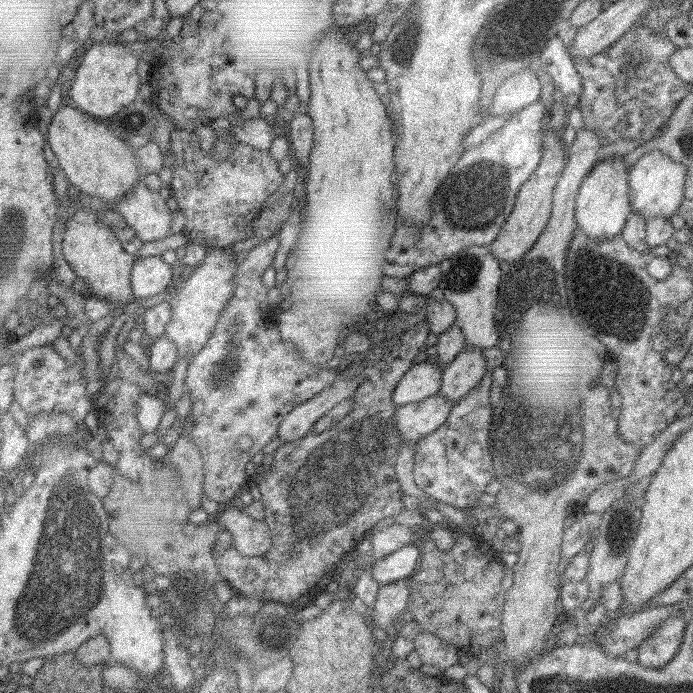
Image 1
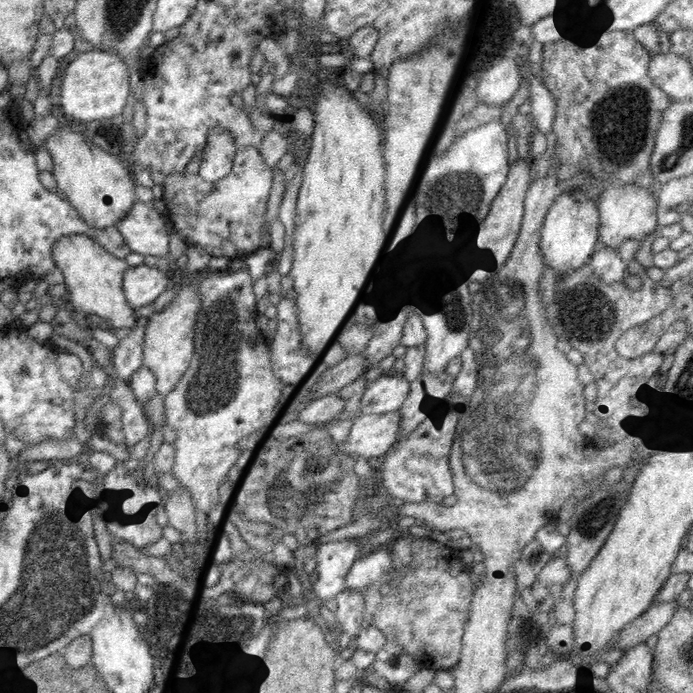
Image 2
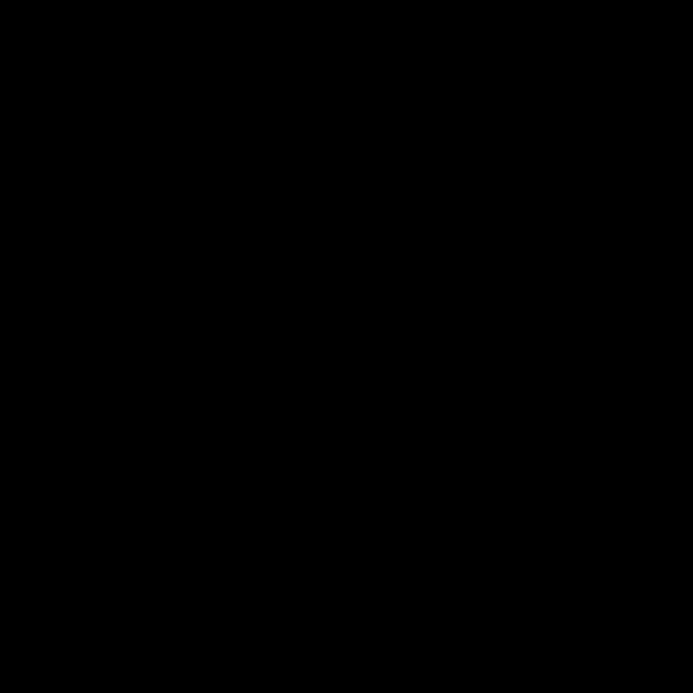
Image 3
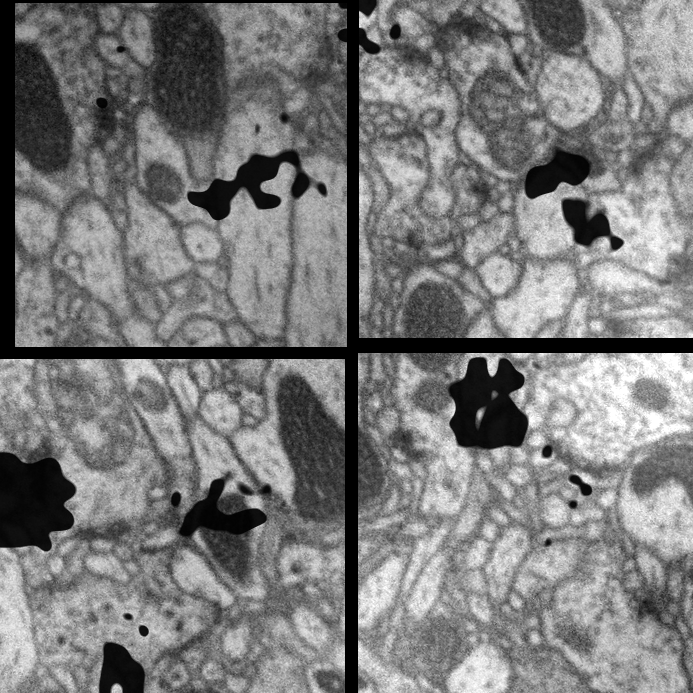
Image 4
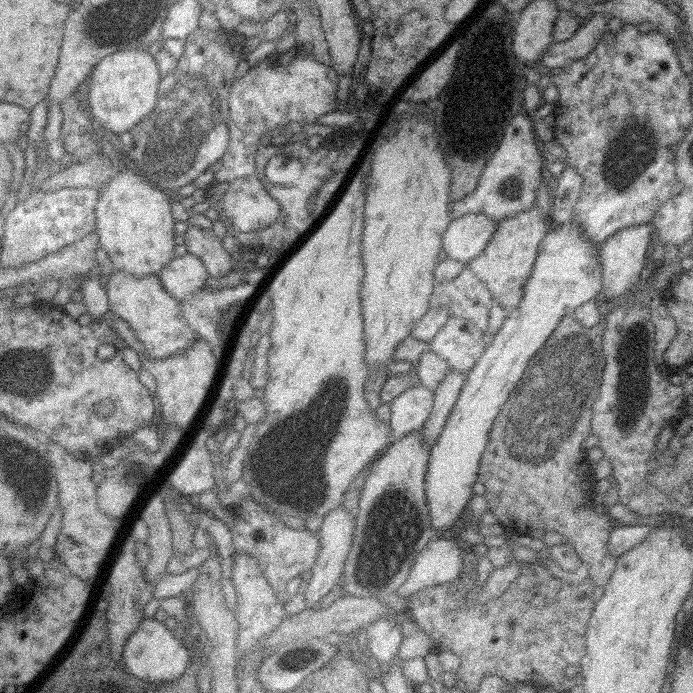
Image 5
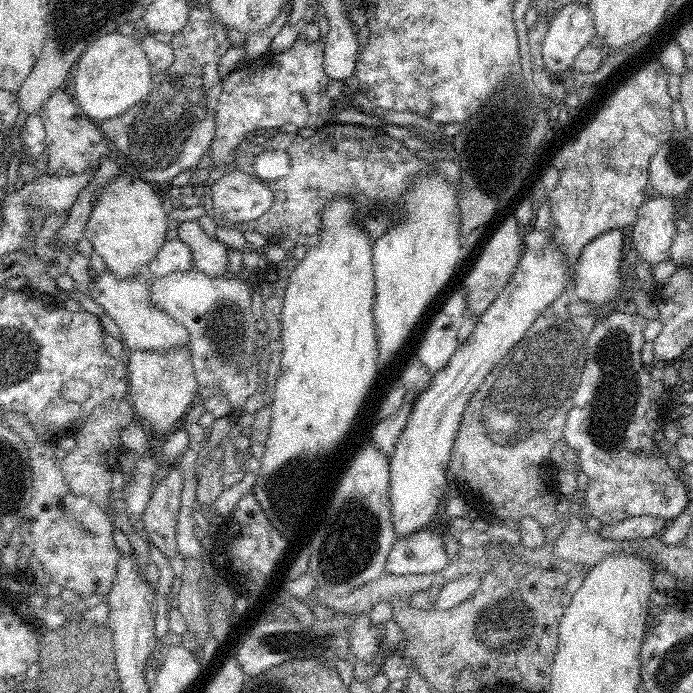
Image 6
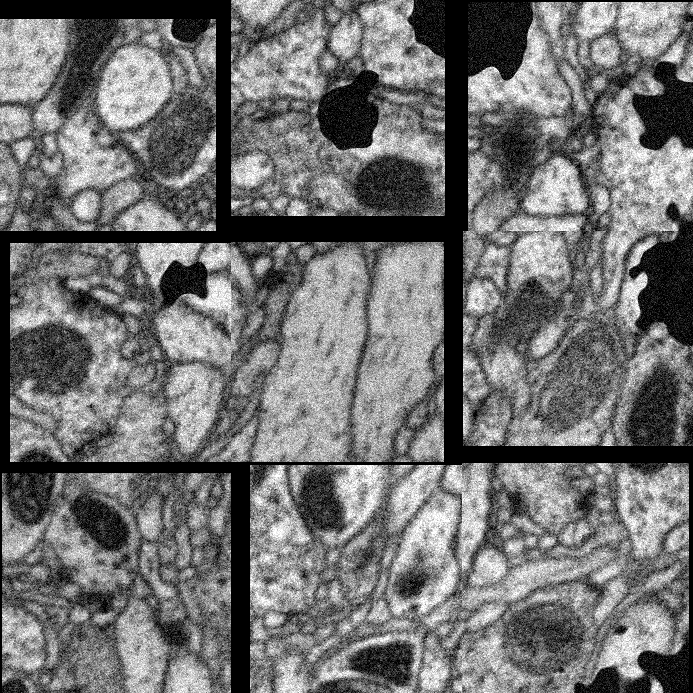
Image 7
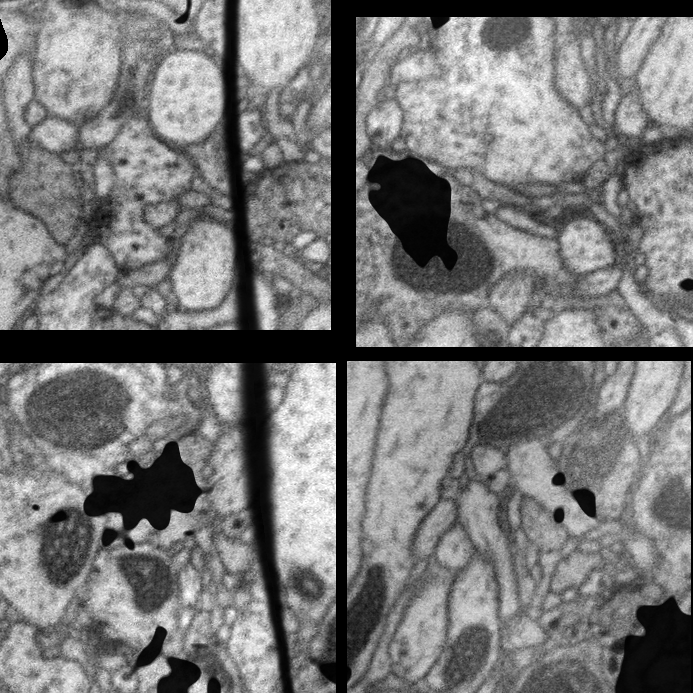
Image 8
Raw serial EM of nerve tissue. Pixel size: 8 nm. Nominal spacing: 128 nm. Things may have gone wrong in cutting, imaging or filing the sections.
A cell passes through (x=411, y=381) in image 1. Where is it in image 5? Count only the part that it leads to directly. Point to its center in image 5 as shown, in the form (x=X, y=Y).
(x=408, y=411)

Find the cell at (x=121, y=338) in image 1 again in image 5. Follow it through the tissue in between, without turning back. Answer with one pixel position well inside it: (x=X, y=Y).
(x=181, y=277)

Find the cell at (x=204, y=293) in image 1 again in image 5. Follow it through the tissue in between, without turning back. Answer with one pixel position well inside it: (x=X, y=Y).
(x=187, y=388)

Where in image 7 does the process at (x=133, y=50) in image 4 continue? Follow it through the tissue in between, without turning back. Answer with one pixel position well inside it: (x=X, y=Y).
(x=596, y=14)

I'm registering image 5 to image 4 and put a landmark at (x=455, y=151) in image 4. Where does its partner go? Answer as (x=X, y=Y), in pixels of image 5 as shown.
(x=229, y=157)

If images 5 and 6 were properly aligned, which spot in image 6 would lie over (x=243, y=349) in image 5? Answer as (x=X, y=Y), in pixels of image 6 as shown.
(x=258, y=362)

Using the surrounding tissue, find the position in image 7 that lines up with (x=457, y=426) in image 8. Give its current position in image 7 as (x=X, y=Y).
(x=423, y=378)

